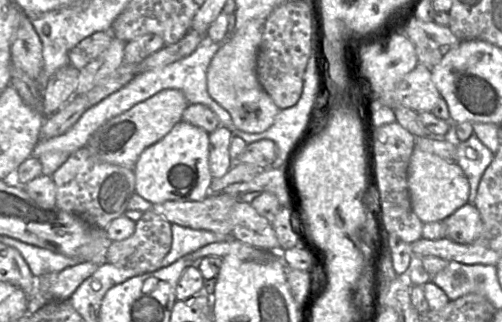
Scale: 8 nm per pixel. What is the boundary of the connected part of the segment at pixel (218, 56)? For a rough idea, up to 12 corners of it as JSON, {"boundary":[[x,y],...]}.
{"boundary":[[266,19],[227,38],[207,71],[235,127],[261,133],[280,109],[260,84]]}

